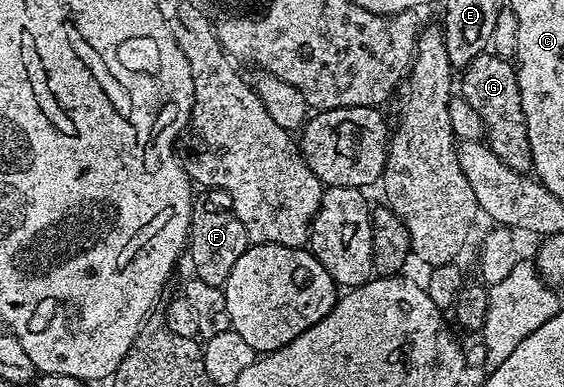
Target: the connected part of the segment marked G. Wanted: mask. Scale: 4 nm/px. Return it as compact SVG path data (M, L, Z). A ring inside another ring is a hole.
M492 52L476 56L472 64L461 71L461 97L472 104L476 116L480 116L484 141L510 169L525 174L533 167L532 148L528 144L528 124L524 120L524 108L520 100L518 72L513 61L498 58Z

